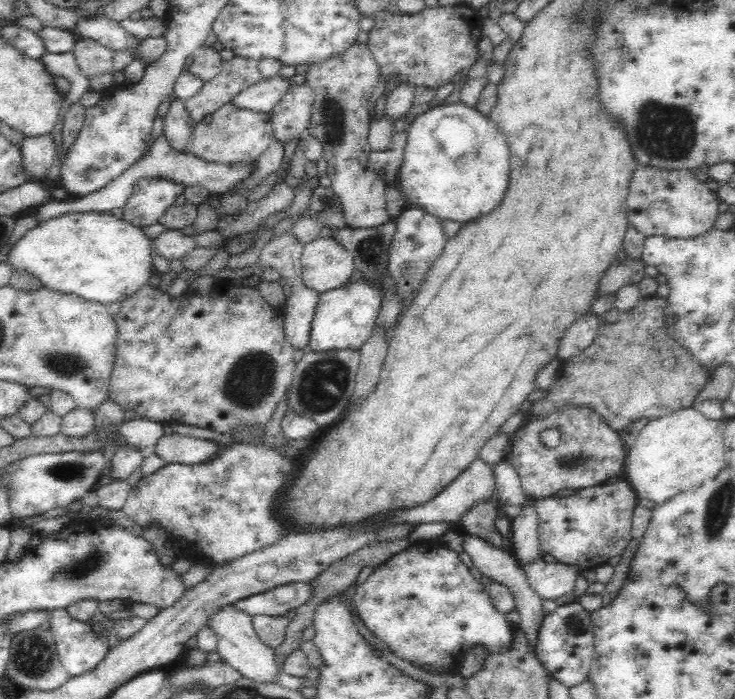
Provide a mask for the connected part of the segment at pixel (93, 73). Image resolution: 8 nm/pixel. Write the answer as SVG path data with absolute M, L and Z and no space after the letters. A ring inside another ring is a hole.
M74 35L74 44L71 44L69 51L74 54L78 68L86 78L91 79L114 71L114 63L112 63L114 54L116 54L114 49L94 39Z

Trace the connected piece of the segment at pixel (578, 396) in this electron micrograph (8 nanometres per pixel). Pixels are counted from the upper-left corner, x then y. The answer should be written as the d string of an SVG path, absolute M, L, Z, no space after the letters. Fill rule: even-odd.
M656 295L642 297L634 308L620 312L619 323L600 324L590 346L562 360L559 377L551 387L547 388L544 398L531 404L525 413L523 423L532 418L546 418L554 412L560 412L564 406L591 408L610 429L620 432L634 420L642 418L650 420L692 406L695 398L698 398L698 394L702 392L702 388L708 384L712 370L694 359L694 354L670 335L666 327L668 306L667 298Z

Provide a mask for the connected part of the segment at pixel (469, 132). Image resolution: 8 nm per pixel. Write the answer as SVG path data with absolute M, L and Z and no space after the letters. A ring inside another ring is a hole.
M461 103L431 105L411 122L404 150L404 161L399 169L400 192L410 206L416 206L440 221L464 226L478 221L502 204L510 180L508 144L475 107ZM478 146L480 150L486 148L486 158L456 158L460 152L476 152Z

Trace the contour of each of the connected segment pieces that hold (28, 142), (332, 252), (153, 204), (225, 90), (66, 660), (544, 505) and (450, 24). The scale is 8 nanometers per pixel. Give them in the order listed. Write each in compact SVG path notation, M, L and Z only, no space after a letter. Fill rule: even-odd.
M50 136L44 138L23 138L19 145L20 153L22 153L22 173L24 173L24 181L46 180L54 156L54 143Z
M316 238L304 245L300 255L301 279L319 294L348 283L355 271L353 256L334 238Z
M160 179L142 180L122 207L123 220L148 227L159 223L165 210L175 204L176 196L184 193L184 187Z
M234 56L221 64L221 71L202 83L200 90L184 100L192 121L201 121L206 114L213 114L218 108L228 104L242 90L258 84L261 74L258 61L242 56Z
M56 608L50 616L51 632L57 643L62 667L70 677L92 671L110 650L107 633L99 637L92 631L92 624L78 622L68 616L67 610Z
M622 476L602 485L577 489L574 494L565 497L539 499L531 497L538 515L538 534L542 554L551 554L558 562L571 564L581 571L595 569L608 563L608 558L621 556L628 542L632 540L633 512L638 505L636 492Z
M456 4L448 7L425 7L418 14L392 15L388 10L375 14L375 27L369 32L367 41L378 67L380 67L380 81L400 74L400 81L412 81L416 86L422 85L437 89L452 80L452 76L459 70L467 70L478 56L478 41L482 38L479 28L482 16L475 7L468 4Z

